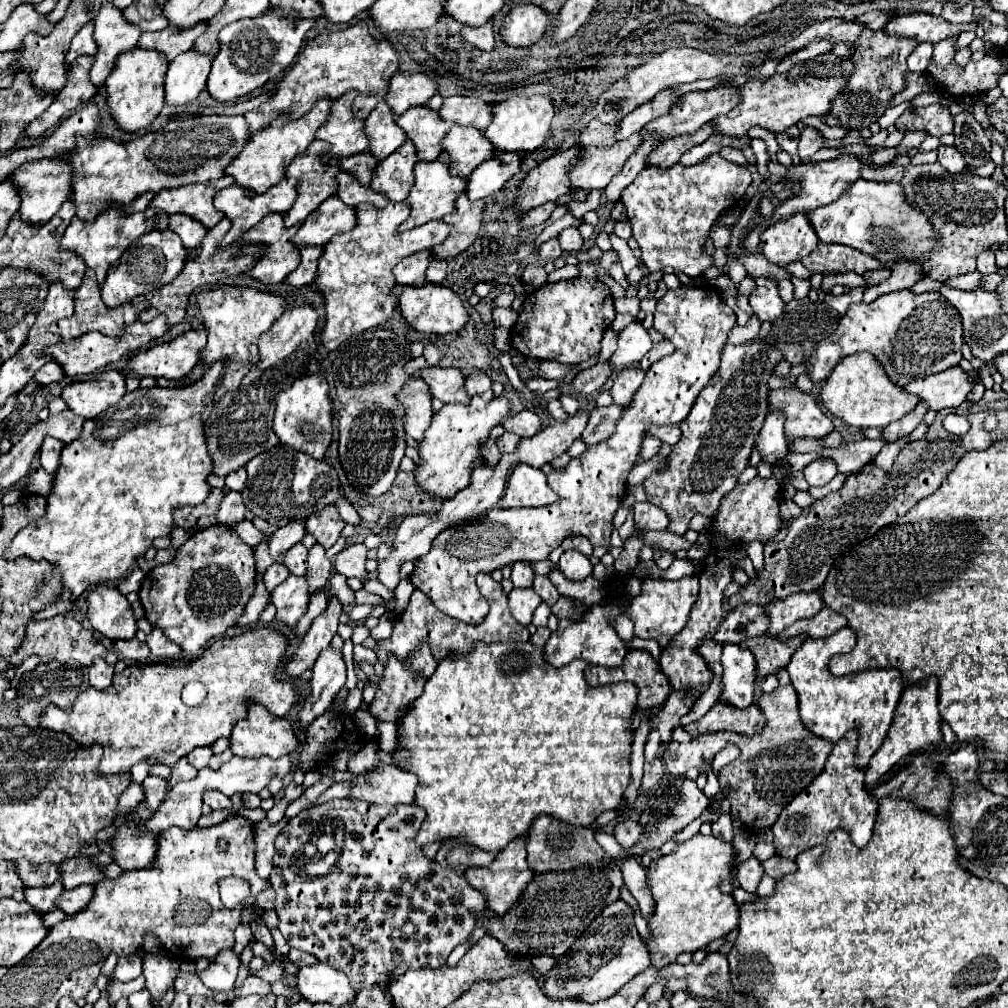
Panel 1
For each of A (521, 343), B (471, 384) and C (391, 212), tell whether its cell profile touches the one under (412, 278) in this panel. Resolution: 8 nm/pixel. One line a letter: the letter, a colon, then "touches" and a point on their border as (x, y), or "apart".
A: apart
B: apart
C: touches (403, 259)

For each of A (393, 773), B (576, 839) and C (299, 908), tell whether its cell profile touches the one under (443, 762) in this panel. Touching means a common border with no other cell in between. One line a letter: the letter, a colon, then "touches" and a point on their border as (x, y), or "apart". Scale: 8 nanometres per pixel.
A: touches (414, 773)
B: touches (558, 819)
C: touches (421, 824)

